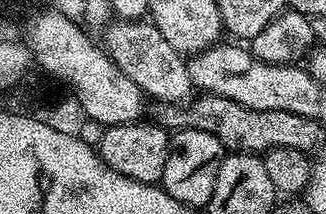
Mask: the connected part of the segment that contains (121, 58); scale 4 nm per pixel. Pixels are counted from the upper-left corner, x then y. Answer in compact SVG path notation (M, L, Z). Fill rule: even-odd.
M114 22L104 33L104 47L114 60L114 65L151 101L164 104L182 104L191 99L195 86L190 80L187 61L156 30L152 22Z

